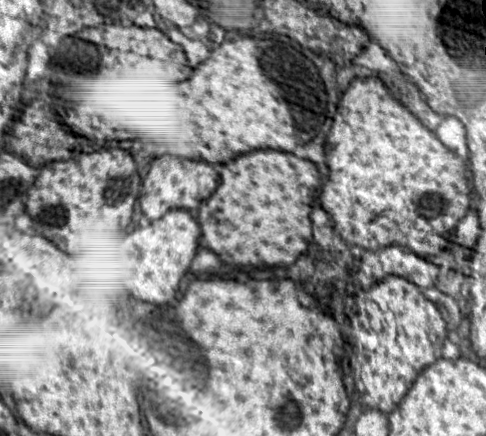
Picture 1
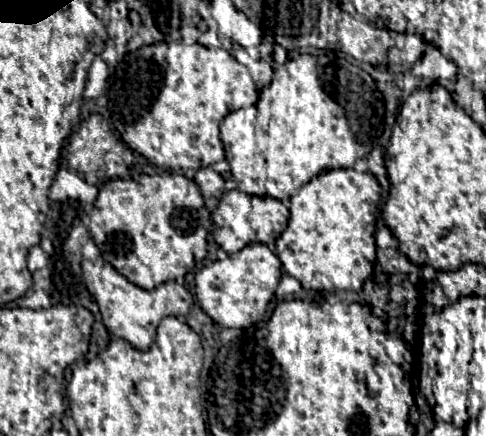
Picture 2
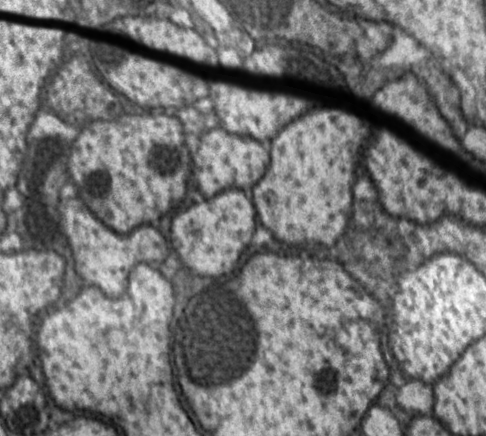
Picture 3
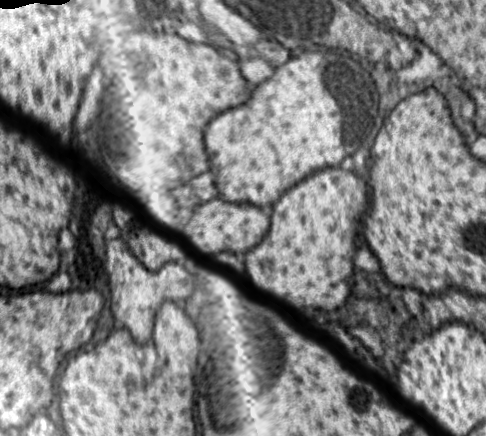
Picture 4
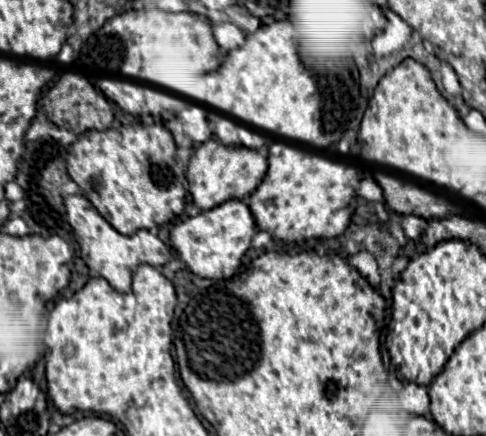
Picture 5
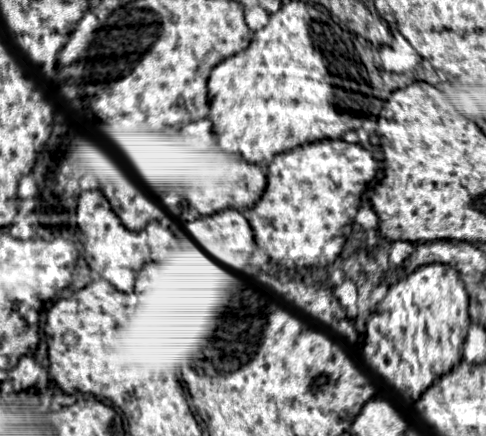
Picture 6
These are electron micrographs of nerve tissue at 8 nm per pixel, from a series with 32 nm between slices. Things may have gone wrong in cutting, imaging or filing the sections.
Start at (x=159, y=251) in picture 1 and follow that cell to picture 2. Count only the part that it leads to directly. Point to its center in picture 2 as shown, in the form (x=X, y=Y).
(x=235, y=292)

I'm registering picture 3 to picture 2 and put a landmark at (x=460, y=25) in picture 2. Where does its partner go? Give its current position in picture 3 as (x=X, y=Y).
(x=435, y=7)

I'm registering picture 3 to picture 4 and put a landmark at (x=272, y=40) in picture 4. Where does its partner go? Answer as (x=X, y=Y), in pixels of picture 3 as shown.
(x=241, y=29)

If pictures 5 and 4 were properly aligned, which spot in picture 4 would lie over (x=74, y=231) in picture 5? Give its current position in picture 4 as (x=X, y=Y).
(x=110, y=279)

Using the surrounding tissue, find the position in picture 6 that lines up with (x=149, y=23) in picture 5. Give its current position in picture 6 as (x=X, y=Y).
(x=189, y=5)

